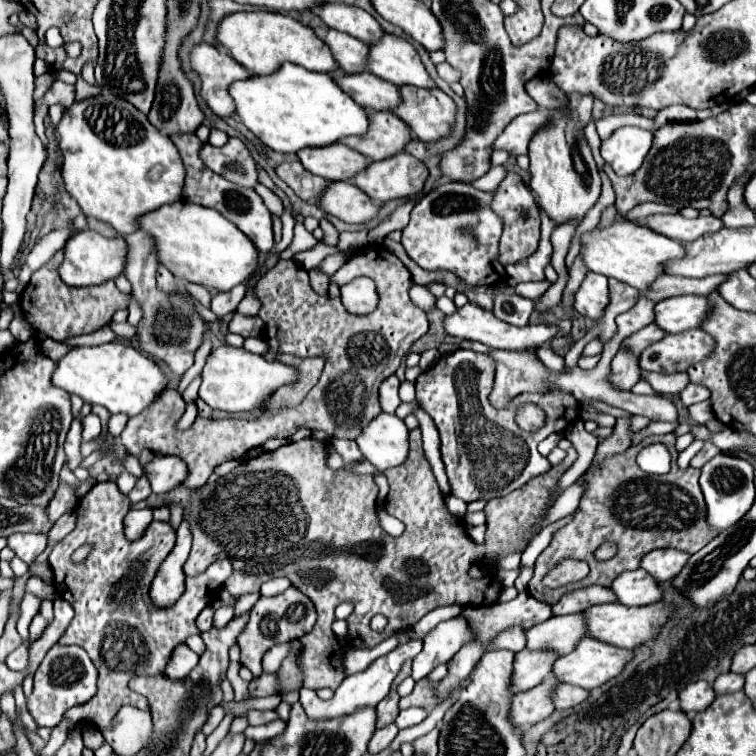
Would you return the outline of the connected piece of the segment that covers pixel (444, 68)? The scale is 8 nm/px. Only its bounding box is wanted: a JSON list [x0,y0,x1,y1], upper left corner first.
[437,62,459,82]

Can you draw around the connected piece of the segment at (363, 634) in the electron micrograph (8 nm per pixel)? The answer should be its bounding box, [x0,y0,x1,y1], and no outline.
[145,428,501,648]

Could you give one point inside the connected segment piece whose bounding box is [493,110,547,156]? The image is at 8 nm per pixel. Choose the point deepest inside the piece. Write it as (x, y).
(516, 136)

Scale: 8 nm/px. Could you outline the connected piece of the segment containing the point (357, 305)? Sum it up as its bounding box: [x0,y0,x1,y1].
[341,276,377,314]

